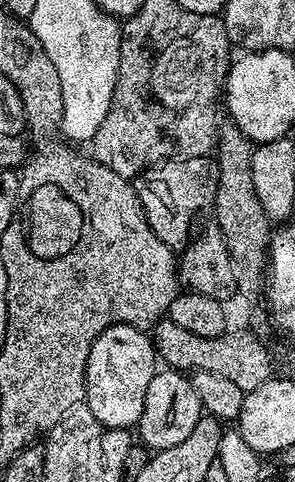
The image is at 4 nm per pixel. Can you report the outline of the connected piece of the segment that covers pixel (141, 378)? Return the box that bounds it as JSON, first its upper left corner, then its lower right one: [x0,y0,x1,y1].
[84,325,158,430]

